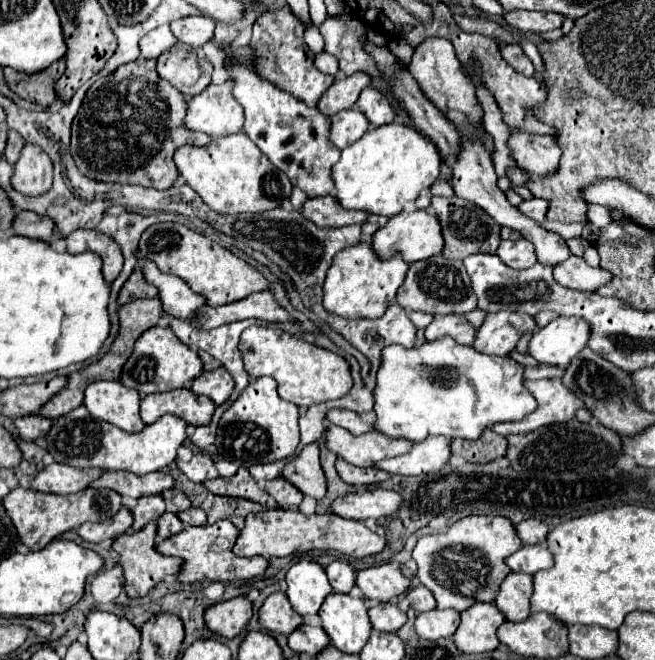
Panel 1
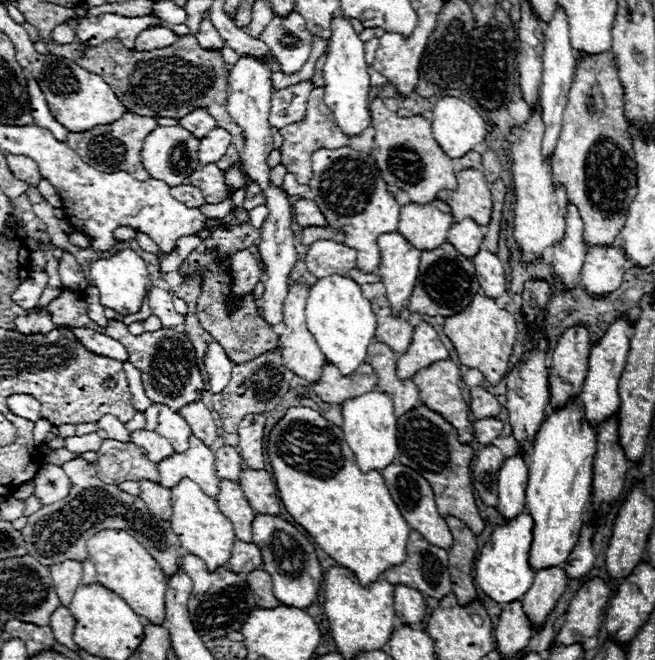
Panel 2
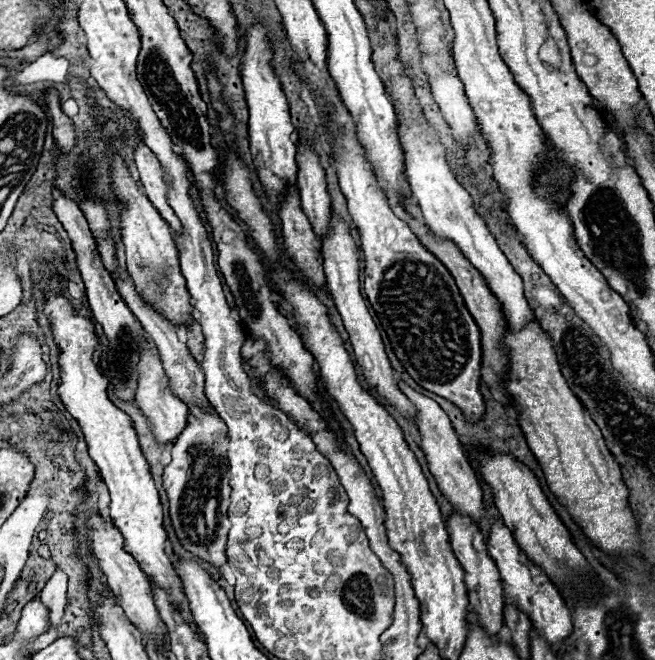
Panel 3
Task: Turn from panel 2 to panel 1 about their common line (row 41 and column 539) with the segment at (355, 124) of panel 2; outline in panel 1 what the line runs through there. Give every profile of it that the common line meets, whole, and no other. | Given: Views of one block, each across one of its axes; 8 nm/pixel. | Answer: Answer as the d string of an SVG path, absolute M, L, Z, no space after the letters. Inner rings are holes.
M558 316L532 334L530 356L544 364L568 366L568 362L586 348L590 330L584 318Z

